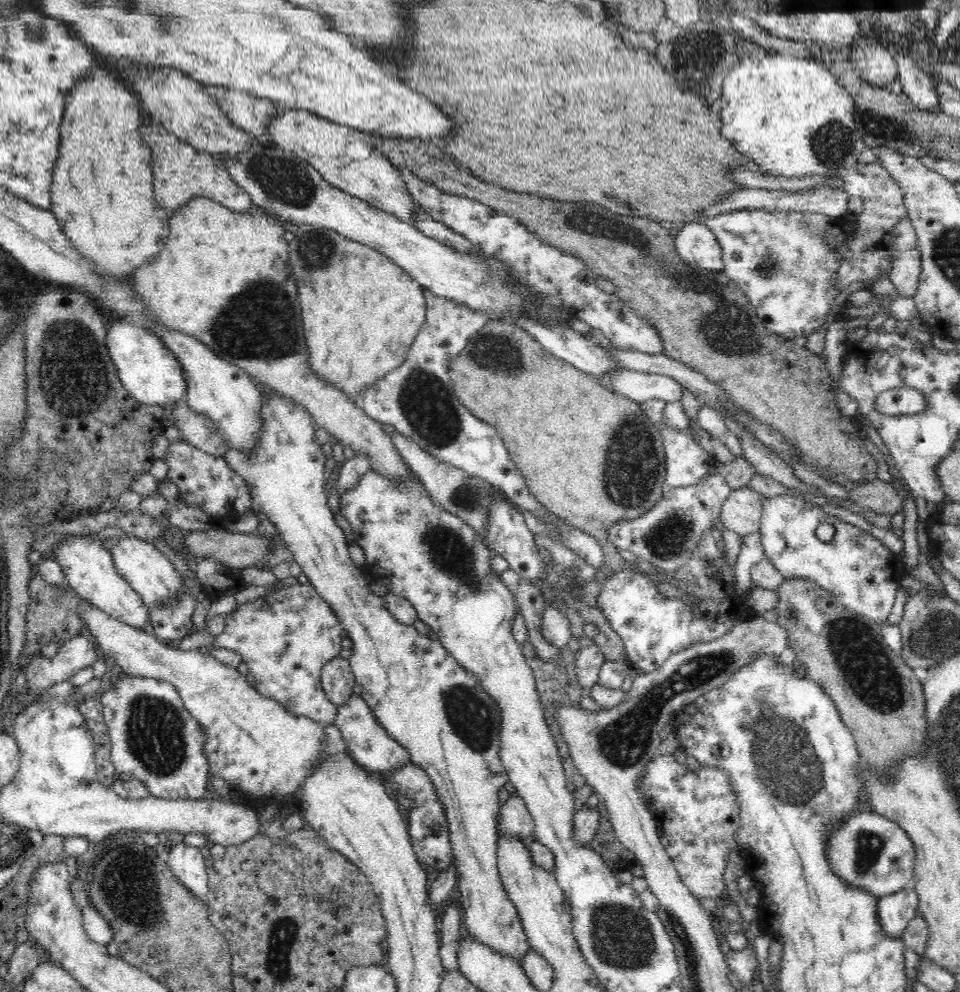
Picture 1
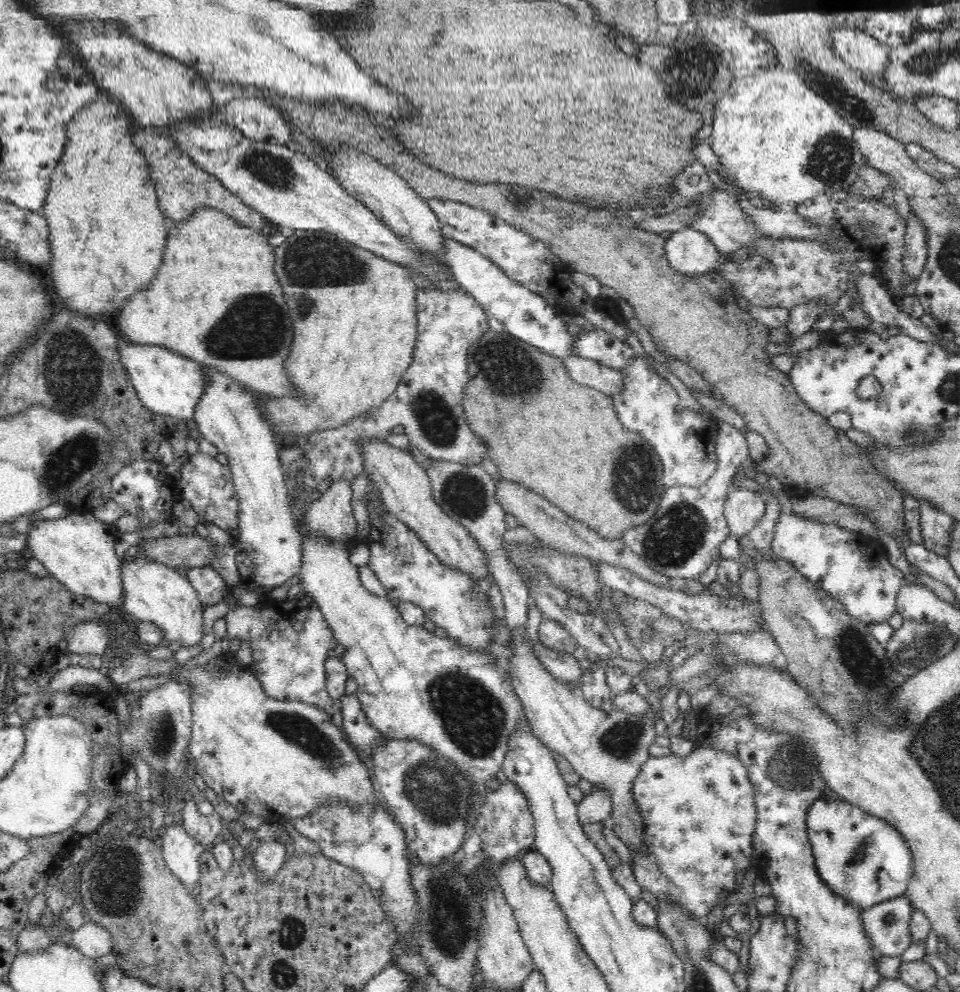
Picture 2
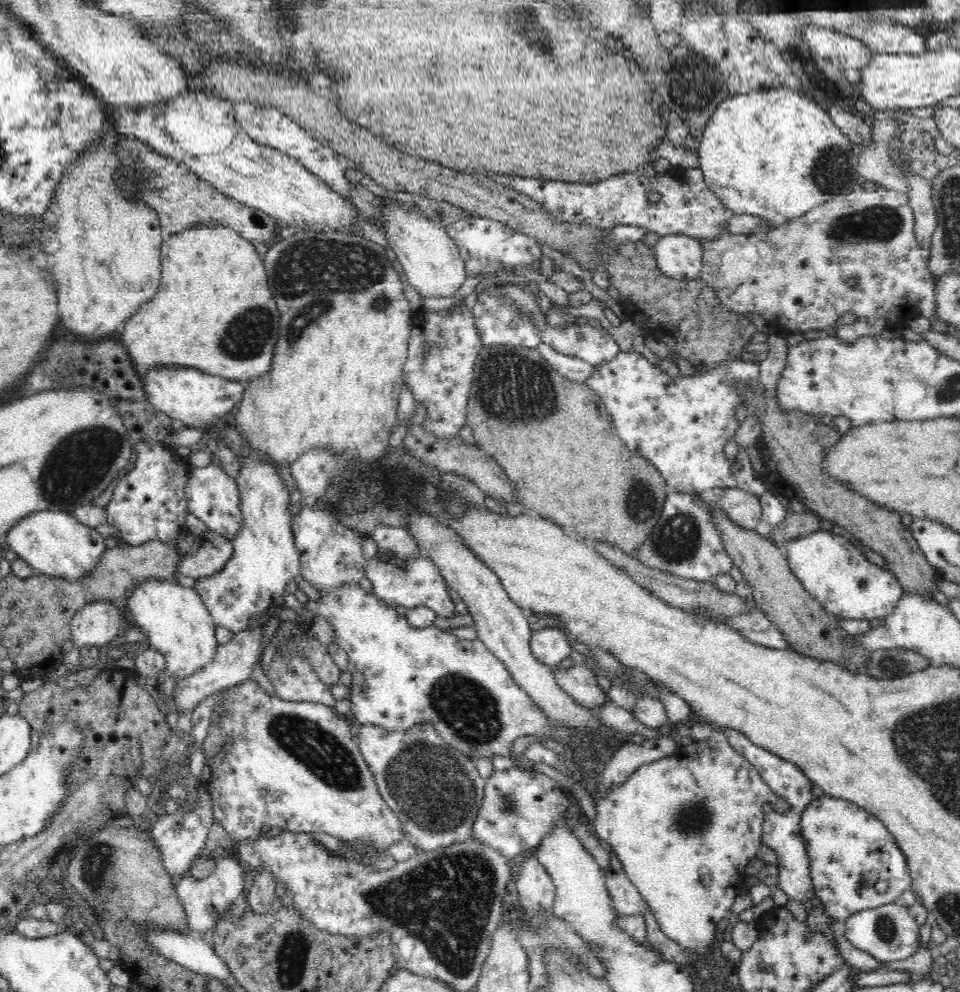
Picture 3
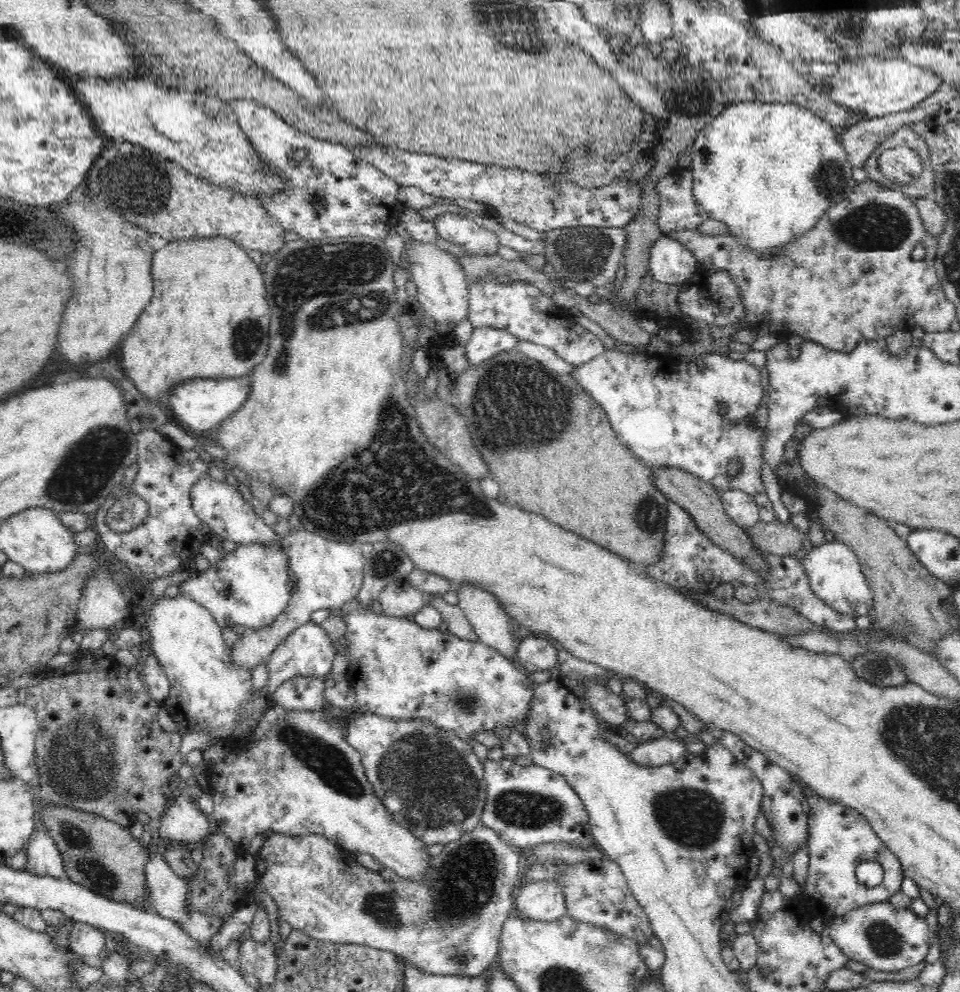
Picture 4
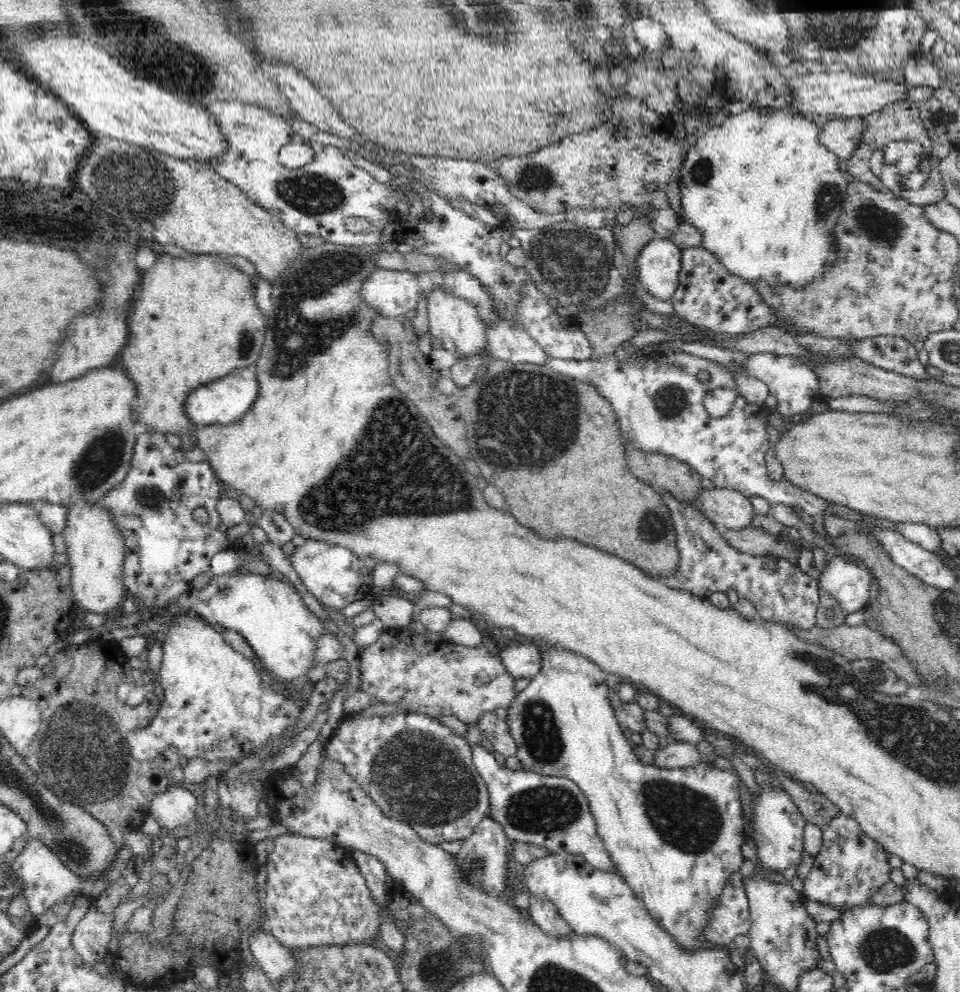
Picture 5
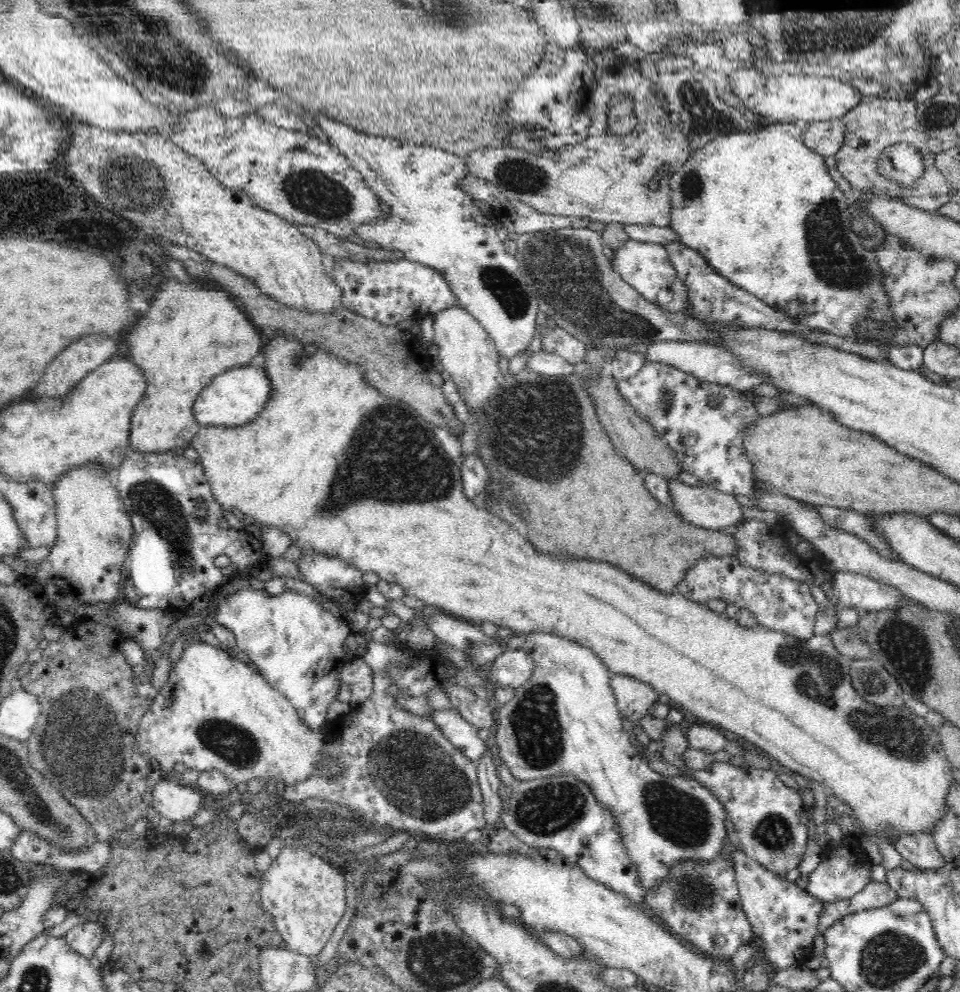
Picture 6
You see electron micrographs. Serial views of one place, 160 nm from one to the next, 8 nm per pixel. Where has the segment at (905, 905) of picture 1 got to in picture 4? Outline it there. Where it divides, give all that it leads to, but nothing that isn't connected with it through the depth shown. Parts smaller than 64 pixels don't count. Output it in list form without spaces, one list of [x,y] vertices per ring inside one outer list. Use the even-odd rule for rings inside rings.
[[[890,902],[868,904],[856,910],[835,917],[832,924],[823,930],[824,935],[828,935],[838,948],[848,957],[848,960],[862,962],[868,968],[880,972],[900,972],[908,966],[916,966],[920,962],[925,962],[926,955],[930,952],[930,946],[934,942],[934,933],[929,931],[925,918],[918,916],[911,908],[894,907]]]

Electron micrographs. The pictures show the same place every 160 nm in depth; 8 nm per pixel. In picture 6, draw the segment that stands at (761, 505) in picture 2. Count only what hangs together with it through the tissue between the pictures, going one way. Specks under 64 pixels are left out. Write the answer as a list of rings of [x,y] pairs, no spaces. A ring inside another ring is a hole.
[[[674,479],[669,481],[669,488],[674,512],[692,526],[718,531],[744,519],[742,506],[734,495],[710,486],[690,486]]]

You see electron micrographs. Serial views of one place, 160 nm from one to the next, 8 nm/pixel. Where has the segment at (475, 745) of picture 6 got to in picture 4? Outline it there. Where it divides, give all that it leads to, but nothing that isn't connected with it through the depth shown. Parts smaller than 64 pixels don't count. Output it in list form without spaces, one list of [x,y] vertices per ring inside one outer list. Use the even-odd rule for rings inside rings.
[[[510,758],[483,762],[487,802],[480,820],[517,851],[546,843],[569,843],[576,848],[595,844],[583,800],[565,779],[547,768],[520,766]]]

